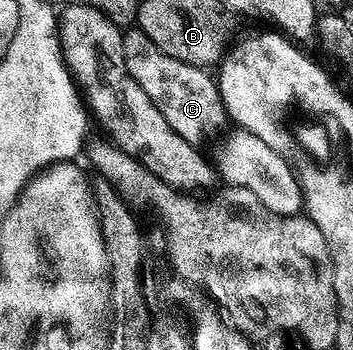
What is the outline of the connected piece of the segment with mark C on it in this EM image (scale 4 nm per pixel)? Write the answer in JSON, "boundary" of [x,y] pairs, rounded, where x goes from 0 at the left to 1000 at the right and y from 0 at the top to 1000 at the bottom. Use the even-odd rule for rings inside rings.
{"boundary":[[[394,77],[360,80],[348,117],[363,203],[405,251],[408,271],[419,271],[465,340],[476,340],[487,374],[499,374],[510,397],[569,417],[581,391],[612,389],[646,354],[629,263],[592,194],[547,189],[467,154]]]}

